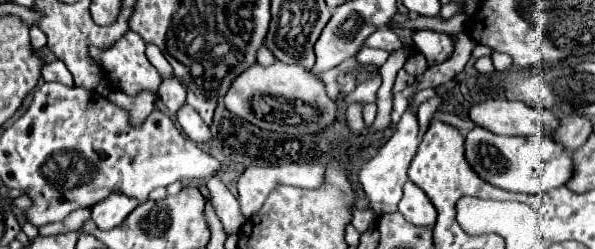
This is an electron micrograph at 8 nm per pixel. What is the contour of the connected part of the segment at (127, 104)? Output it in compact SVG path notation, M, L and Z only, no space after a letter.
M113 88L107 98L113 104L125 108L129 112L129 116L133 116L131 120L135 124L145 120L149 116L149 112L153 110L153 104L155 104L155 96L151 96L151 92L139 92L139 96L127 96L125 92L115 92L115 88Z

